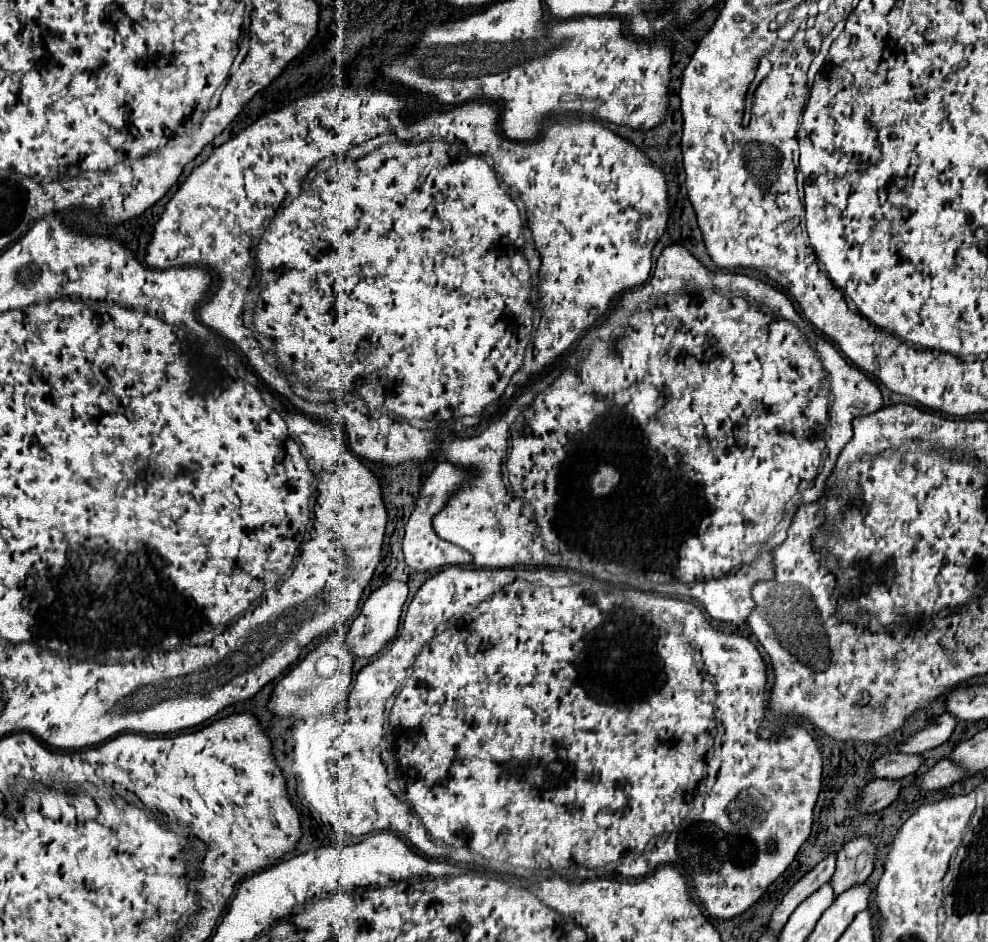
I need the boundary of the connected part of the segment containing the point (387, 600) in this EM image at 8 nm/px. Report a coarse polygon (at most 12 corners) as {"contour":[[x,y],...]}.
{"contour":[[407,584],[375,590],[353,620],[353,658],[381,652],[397,634]]}

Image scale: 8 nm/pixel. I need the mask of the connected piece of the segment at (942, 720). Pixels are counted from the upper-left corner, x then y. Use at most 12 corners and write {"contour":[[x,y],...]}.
{"contour":[[941,714],[895,752],[923,754],[947,742],[957,718]]}

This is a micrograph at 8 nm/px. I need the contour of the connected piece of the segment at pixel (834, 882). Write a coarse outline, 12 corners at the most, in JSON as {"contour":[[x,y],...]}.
{"contour":[[865,836],[837,852],[831,878],[835,896],[863,884],[873,872],[875,850]]}

